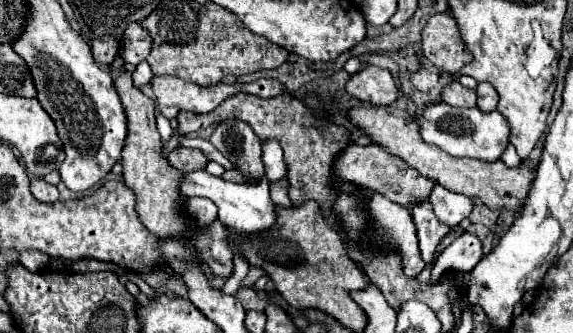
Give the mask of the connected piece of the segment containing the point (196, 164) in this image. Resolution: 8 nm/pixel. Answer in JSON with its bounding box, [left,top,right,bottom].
[168,147,208,171]

